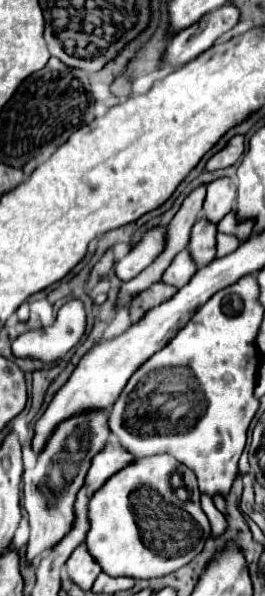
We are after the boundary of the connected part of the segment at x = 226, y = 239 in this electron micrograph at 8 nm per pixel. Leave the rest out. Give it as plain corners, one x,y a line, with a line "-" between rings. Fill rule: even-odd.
218,234
216,236
216,250
218,250
216,256
218,258
234,252
238,246
240,246
240,240
234,234

